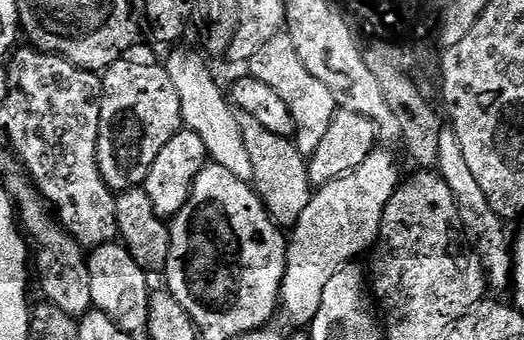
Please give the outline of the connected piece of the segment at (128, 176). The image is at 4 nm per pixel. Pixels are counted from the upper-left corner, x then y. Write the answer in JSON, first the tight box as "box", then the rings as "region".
{"box":[96,58,182,194],"region":[[[125,58],[114,62],[102,76],[100,89],[100,125],[98,126],[98,146],[96,161],[102,174],[104,184],[119,194],[138,188],[150,174],[150,166],[158,154],[162,154],[162,146],[170,142],[182,130],[182,106],[178,102],[178,90],[174,90],[174,82],[170,82],[167,67],[156,64],[139,64],[133,58]]]}

